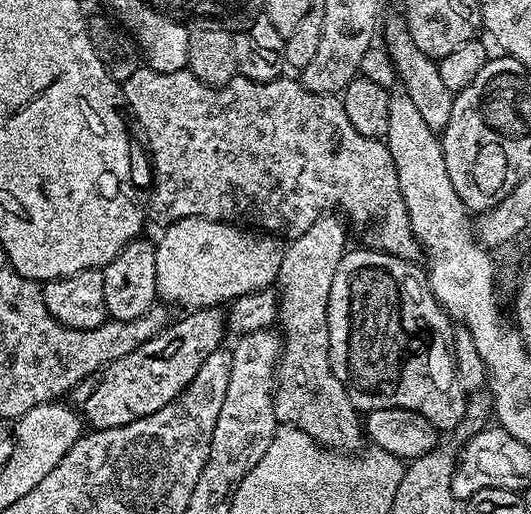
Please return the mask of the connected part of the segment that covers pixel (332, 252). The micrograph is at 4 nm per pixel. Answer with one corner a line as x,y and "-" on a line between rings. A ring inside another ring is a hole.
334,213
325,214
301,238
293,238
286,243
277,279
277,326
283,340
283,353
279,356
279,369
275,372
275,421
305,432
314,442
326,446
328,450
355,452
365,442
361,414
349,400
341,380
333,376
333,368
329,364
329,292
333,288
333,272
337,272
337,264
341,264
349,246
346,228
342,217

